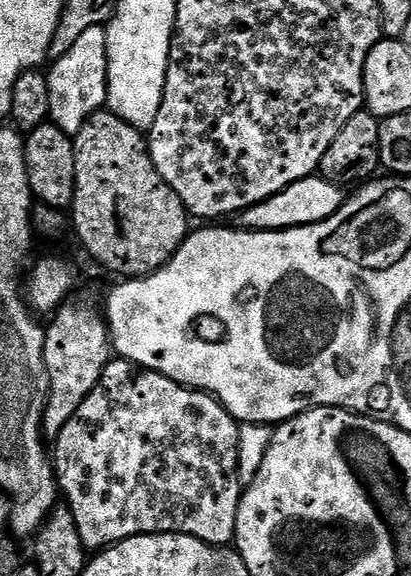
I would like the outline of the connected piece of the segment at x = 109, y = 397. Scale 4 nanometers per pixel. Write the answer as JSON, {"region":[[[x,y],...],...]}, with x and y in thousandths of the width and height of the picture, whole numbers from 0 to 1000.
{"region":[[[280,620],[253,639],[234,674],[185,708],[185,722],[156,736],[136,766],[127,774],[127,807],[141,833],[141,847],[158,877],[182,898],[185,915],[192,918],[195,938],[212,957],[238,958],[260,948],[277,948],[299,941],[304,934],[328,934],[333,927],[455,927],[504,941],[509,948],[557,950],[569,939],[574,924],[574,889],[589,866],[594,839],[589,825],[579,821],[579,773],[584,771],[584,734],[540,707],[518,684],[494,684],[487,677],[465,677],[460,670],[443,670],[377,642],[355,642],[348,635],[328,635],[324,628]]]}

